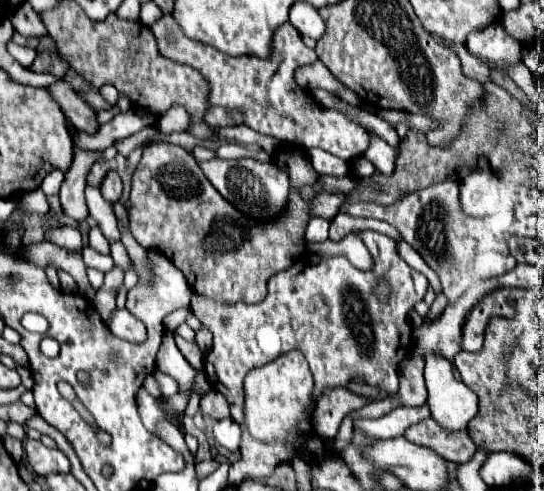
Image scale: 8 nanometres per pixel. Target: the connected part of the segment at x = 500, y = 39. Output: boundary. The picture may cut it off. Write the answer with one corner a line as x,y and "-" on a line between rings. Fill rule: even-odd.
492,24
480,32
472,32
468,36
468,42
466,42
466,48
472,56
476,58
484,58
492,64
494,70
506,74
506,70
520,60
520,46
514,38
510,38
502,24

